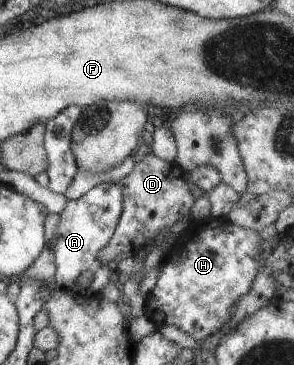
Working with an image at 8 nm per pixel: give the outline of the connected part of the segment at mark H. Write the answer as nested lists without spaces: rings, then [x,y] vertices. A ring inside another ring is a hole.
[[[208,217],[194,224],[189,223],[175,239],[169,255],[159,263],[155,285],[144,302],[144,314],[157,329],[172,325],[188,333],[196,341],[206,338],[218,324],[230,319],[234,303],[248,293],[252,279],[264,259],[264,249],[260,248],[260,240],[262,239],[258,231],[240,229],[225,218]]]

